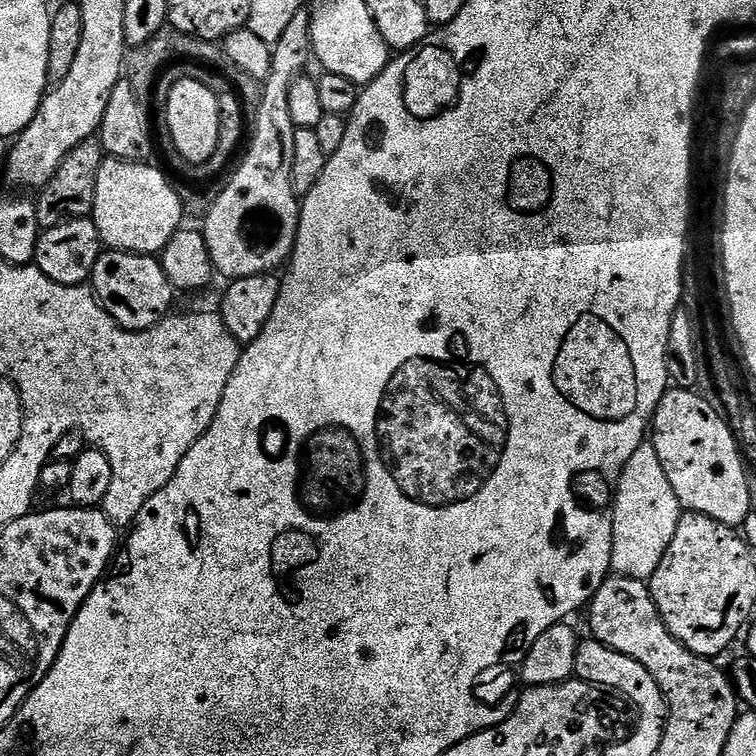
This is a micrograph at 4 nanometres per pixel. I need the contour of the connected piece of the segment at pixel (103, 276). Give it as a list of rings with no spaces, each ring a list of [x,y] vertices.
[[[101,251],[92,271],[90,288],[105,310],[128,332],[145,332],[173,311],[172,283],[166,278],[166,270],[159,259],[152,254]]]

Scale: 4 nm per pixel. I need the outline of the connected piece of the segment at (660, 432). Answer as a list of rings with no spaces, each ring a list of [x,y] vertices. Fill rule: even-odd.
[[[678,387],[664,393],[652,419],[650,443],[658,450],[658,462],[662,462],[662,470],[666,470],[666,478],[678,494],[681,509],[714,518],[714,522],[740,526],[754,512],[748,489],[750,473],[721,409],[698,393]]]

